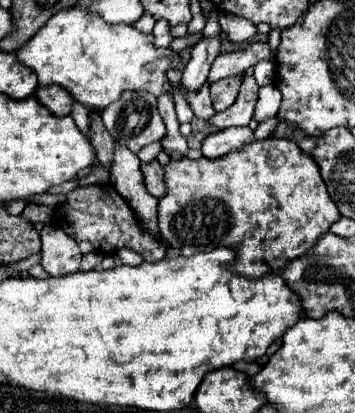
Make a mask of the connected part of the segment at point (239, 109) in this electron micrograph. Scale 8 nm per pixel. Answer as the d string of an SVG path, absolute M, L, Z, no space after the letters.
M246 74L236 102L228 110L218 112L208 122L210 130L222 130L222 128L230 128L230 126L248 126L248 122L252 120L252 114L254 114L256 100L258 100L258 90L260 90L260 86L256 84L254 76Z

